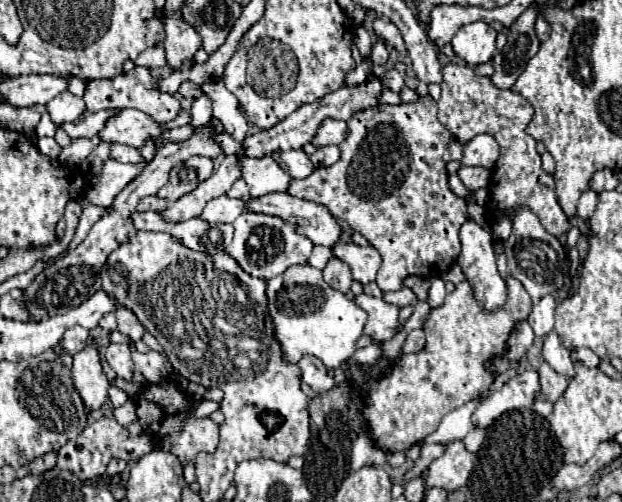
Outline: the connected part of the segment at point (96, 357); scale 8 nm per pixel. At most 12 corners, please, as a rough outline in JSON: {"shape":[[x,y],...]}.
{"shape":[[96,342],[74,356],[72,382],[88,410],[106,402],[110,382]]}

